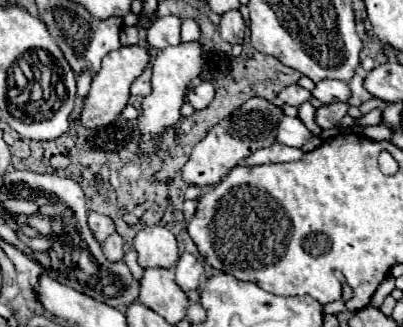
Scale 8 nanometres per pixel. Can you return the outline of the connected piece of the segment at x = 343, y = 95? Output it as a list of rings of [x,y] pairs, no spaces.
[[[323,80],[323,82],[317,82],[313,96],[323,104],[347,102],[351,98],[351,88],[347,86],[347,82],[341,82],[341,80]]]

